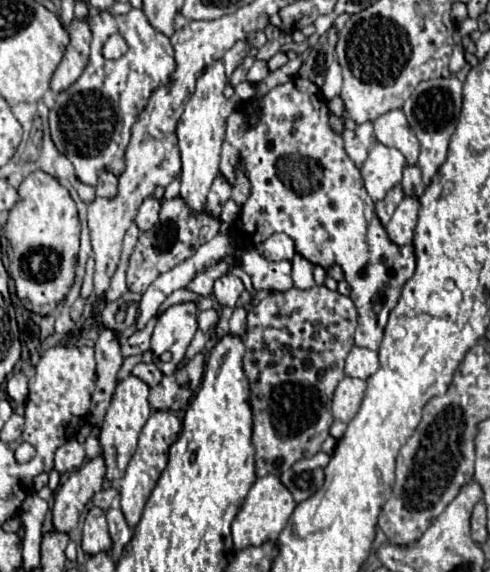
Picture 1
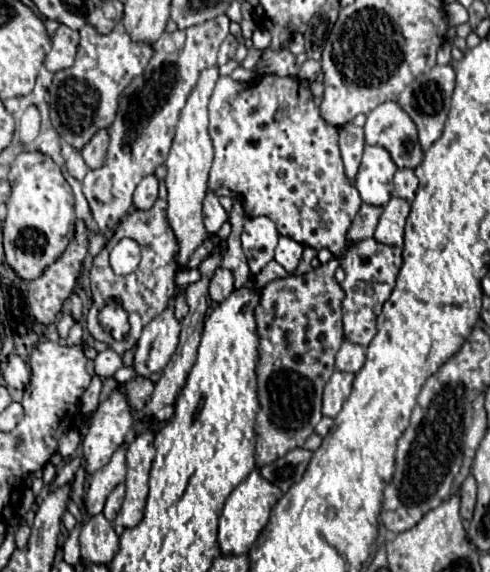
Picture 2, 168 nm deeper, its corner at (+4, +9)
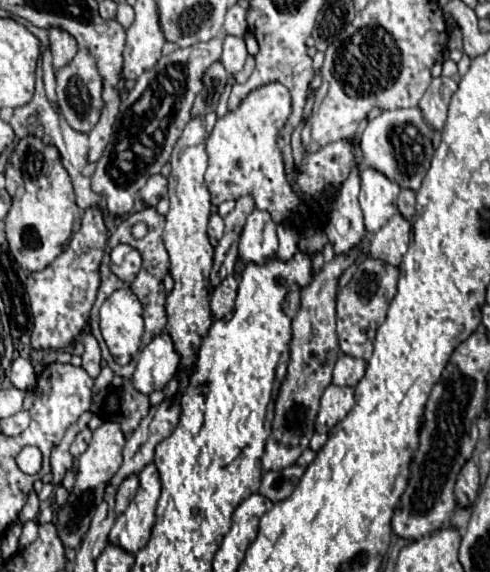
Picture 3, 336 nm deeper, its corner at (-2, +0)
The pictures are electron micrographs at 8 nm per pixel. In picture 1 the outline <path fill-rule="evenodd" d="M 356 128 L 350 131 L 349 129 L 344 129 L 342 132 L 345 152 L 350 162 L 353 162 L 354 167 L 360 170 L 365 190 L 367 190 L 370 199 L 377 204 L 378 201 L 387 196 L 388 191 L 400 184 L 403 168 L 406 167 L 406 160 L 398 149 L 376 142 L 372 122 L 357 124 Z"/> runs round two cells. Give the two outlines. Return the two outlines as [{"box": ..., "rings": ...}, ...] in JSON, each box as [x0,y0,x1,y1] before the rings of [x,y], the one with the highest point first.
[{"box":[342,122,376,170],"rings":[[[372,122],[357,124],[356,128],[350,131],[344,129],[342,139],[350,162],[353,162],[354,167],[361,170],[370,148],[376,144],[376,138]]]},{"box":[360,142,406,204],"rings":[[[379,142],[370,148],[360,172],[365,190],[375,204],[385,198],[388,191],[400,184],[404,167],[406,160],[398,149]]]}]

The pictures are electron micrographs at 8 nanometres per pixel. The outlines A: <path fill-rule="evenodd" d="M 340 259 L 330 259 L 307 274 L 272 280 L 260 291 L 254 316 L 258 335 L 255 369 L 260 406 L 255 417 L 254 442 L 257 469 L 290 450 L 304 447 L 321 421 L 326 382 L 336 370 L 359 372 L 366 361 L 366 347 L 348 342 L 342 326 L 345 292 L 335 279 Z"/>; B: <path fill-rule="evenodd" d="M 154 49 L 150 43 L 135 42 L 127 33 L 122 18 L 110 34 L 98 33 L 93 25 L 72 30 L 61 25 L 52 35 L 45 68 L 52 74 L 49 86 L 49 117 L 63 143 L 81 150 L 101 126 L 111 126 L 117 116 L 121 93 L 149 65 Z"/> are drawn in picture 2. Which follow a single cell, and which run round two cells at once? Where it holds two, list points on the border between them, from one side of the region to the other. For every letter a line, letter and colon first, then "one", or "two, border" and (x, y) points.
A: two, border (346, 339), (338, 347), (335, 354), (335, 368)
B: two, border (78, 31), (79, 41), (72, 64), (55, 74)

